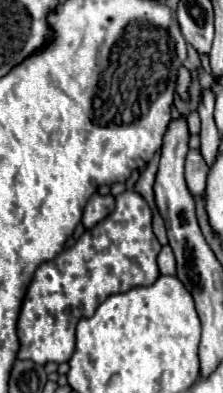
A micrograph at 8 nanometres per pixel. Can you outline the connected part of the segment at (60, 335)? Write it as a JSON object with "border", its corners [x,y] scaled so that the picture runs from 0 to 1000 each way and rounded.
{"border":[[[556,483],[547,494],[520,499],[520,534],[475,550],[457,565],[439,565],[422,580],[395,580],[368,606],[305,636],[269,641],[242,662],[215,662],[170,677],[143,723],[117,743],[99,794],[90,794],[90,824],[81,824],[81,860],[90,860],[90,916],[152,916],[161,926],[206,926],[206,921],[305,921],[314,906],[332,901],[332,845],[350,814],[377,804],[413,804],[439,774],[475,763],[502,748],[574,743],[583,733],[610,728],[673,728],[709,712],[709,641],[717,641],[717,616],[700,611],[682,590],[682,534],[655,519],[655,509],[601,489],[601,483]]]}

